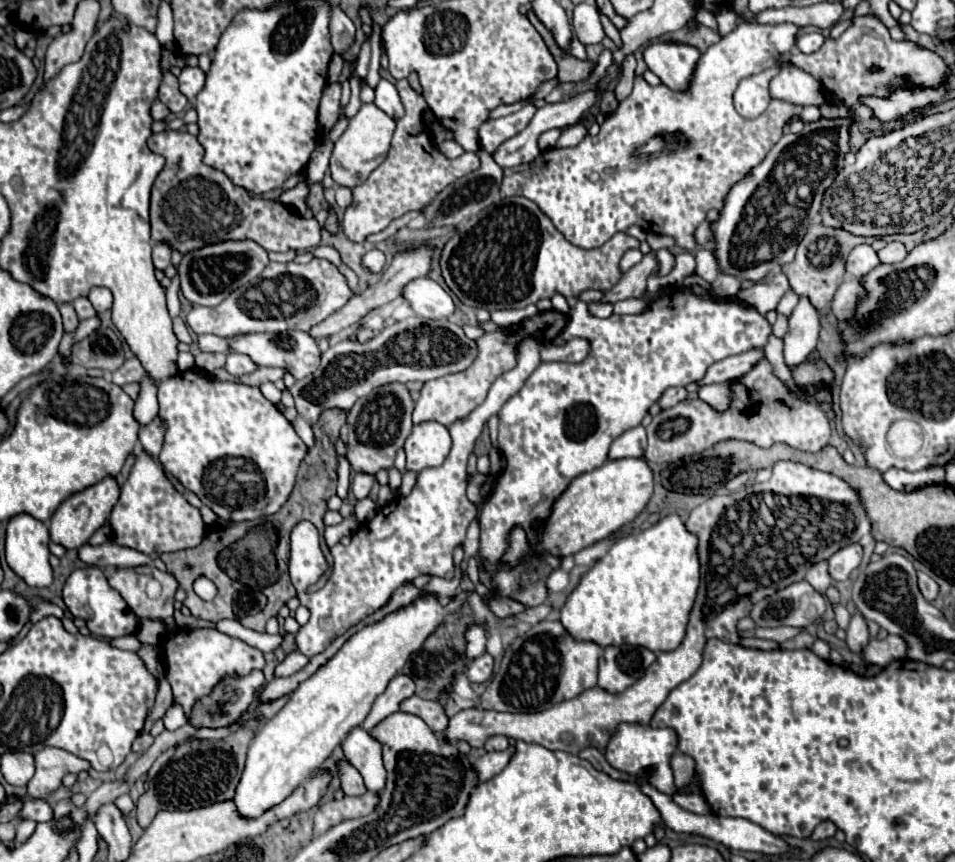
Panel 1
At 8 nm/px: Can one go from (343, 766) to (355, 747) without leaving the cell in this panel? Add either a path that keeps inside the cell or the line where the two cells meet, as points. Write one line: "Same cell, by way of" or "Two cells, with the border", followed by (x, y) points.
Two cells, with the border (348, 760), (354, 767), (356, 767), (356, 769), (358, 769), (360, 775), (362, 775), (362, 777), (364, 778), (364, 783), (367, 787), (367, 792)

